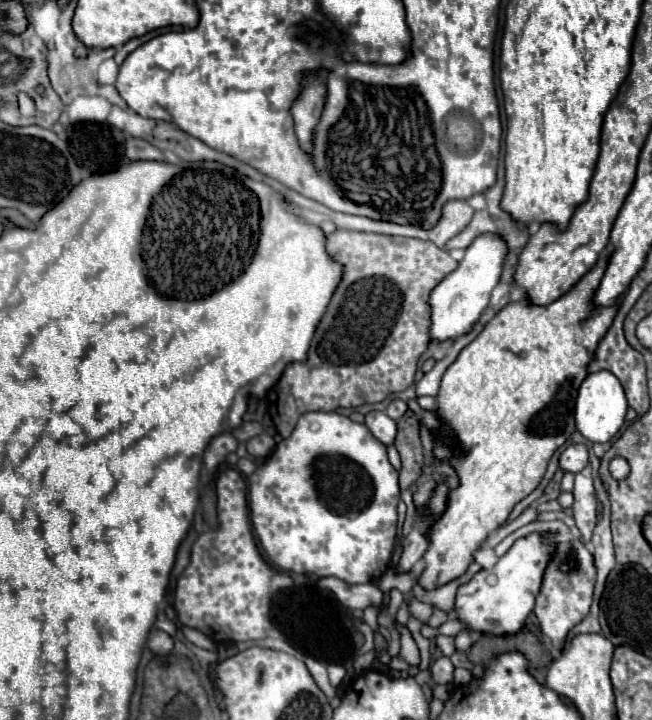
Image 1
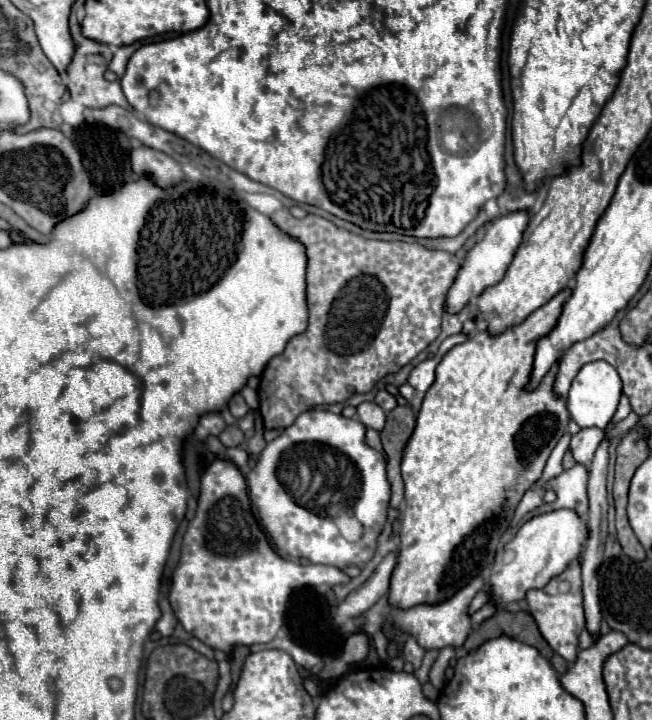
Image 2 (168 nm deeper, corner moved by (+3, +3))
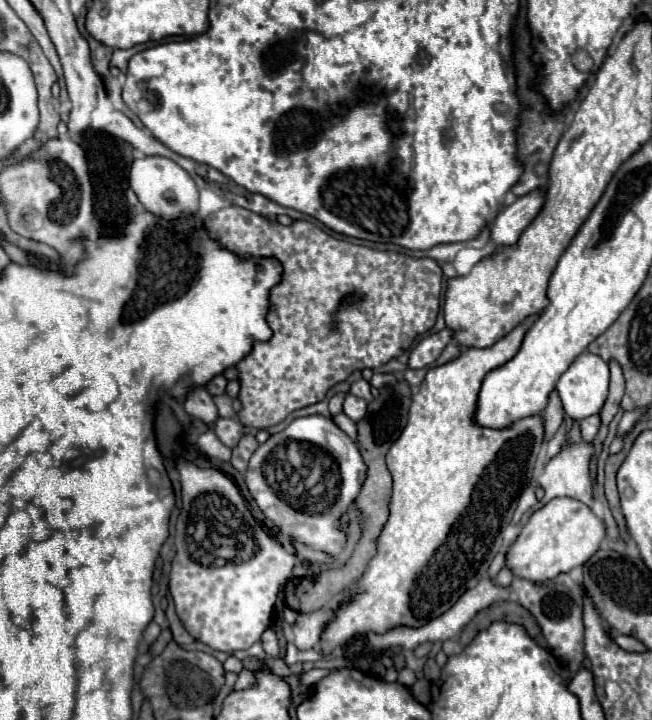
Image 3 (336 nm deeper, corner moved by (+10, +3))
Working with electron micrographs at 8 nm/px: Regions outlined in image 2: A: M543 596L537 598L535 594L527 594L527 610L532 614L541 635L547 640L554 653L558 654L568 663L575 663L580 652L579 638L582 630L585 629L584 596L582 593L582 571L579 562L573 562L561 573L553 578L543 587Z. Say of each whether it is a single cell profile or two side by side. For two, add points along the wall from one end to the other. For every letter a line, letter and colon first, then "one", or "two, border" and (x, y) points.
A: one

